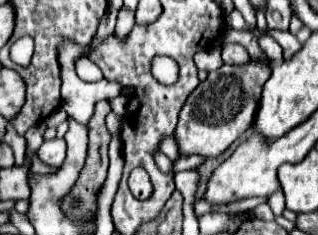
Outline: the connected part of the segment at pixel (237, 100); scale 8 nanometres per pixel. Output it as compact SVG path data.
M253 58L247 64L223 64L219 70L211 72L207 80L191 92L179 114L179 124L175 130L179 152L183 156L201 154L207 158L215 158L221 152L225 152L253 124L259 106L259 96L263 84L267 82L267 76L271 76L271 62L261 62Z

